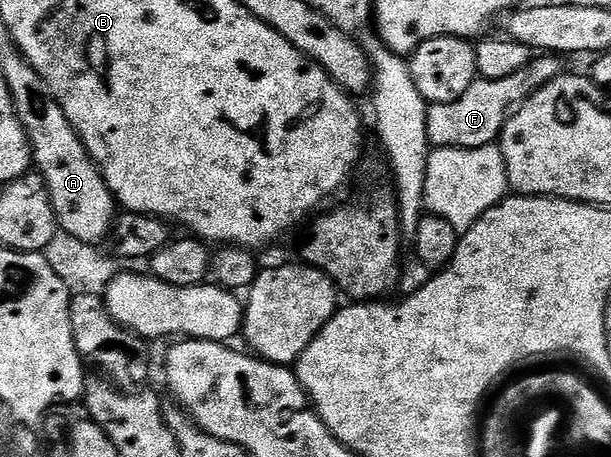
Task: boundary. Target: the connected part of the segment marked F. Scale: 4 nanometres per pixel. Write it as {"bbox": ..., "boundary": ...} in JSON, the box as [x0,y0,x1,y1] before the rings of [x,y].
{"bbox":[427,54,564,148],"boundary":[[[555,54],[536,55],[517,74],[500,80],[477,78],[457,98],[457,102],[432,104],[427,110],[427,129],[432,148],[480,148],[495,144],[503,135],[503,128],[514,109],[524,104],[537,90],[541,90],[558,76],[564,75],[564,61]]]}

